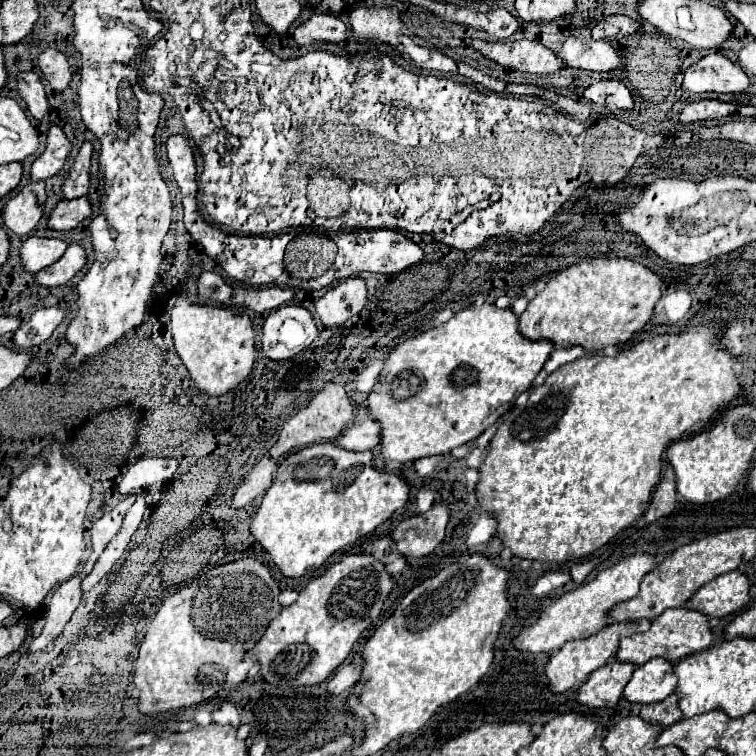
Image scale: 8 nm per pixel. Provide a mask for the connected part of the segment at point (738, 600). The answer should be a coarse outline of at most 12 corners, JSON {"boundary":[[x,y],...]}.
{"boundary":[[733,570],[701,586],[685,608],[723,618],[747,608],[751,582]]}

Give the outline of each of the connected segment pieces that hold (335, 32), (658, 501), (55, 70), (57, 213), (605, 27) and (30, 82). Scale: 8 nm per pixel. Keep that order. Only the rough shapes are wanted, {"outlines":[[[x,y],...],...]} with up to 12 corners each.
{"outlines":[[[333,12],[295,26],[299,46],[315,40],[345,42],[345,24]],[[667,468],[647,510],[647,522],[677,504],[675,472]],[[63,52],[39,54],[39,70],[55,92],[63,92],[71,70]],[[87,196],[59,200],[47,228],[71,230],[91,214]],[[613,14],[603,18],[593,32],[605,36],[627,36],[641,28],[629,16]],[[35,72],[17,74],[17,88],[31,116],[47,114],[43,80]]]}

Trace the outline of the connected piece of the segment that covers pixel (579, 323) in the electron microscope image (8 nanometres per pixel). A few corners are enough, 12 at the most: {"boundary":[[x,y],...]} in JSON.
{"boundary":[[583,258],[519,316],[529,340],[621,346],[663,278],[629,258]]}

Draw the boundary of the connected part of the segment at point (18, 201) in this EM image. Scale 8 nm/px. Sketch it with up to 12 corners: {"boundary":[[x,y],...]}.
{"boundary":[[29,182],[3,208],[3,224],[27,236],[39,222],[45,182]]}

